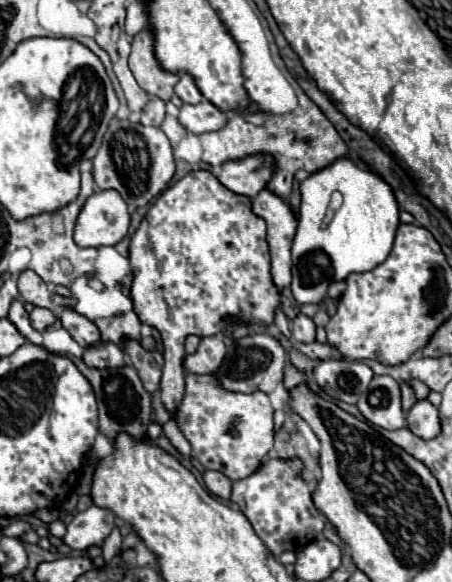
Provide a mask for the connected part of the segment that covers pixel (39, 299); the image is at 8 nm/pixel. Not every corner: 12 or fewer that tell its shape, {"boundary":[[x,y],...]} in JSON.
{"boundary":[[34,271],[18,277],[22,301],[60,313],[48,285]]}

